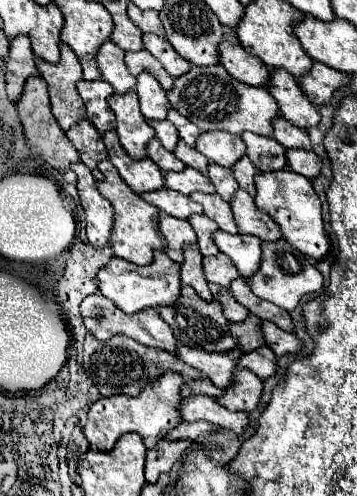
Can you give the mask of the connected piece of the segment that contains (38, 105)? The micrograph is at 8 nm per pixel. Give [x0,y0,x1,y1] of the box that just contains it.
[16,77,80,185]

